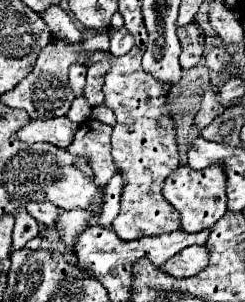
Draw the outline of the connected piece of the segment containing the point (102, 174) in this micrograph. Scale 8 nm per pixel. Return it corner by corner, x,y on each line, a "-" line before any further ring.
87,119
79,127
75,141
67,147
69,153
87,159
89,167
95,173
95,185
101,191
105,189
109,179
117,173
109,149
111,149
111,127
95,119

